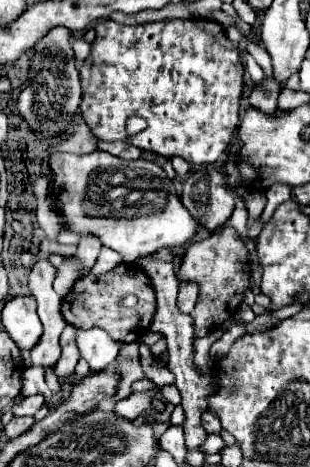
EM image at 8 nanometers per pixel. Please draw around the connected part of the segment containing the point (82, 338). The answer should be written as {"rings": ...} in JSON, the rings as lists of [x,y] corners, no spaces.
{"rings":[[[87,329],[79,331],[77,335],[77,347],[81,351],[81,357],[89,363],[91,371],[103,371],[121,351],[123,343],[113,341],[103,329]]]}

